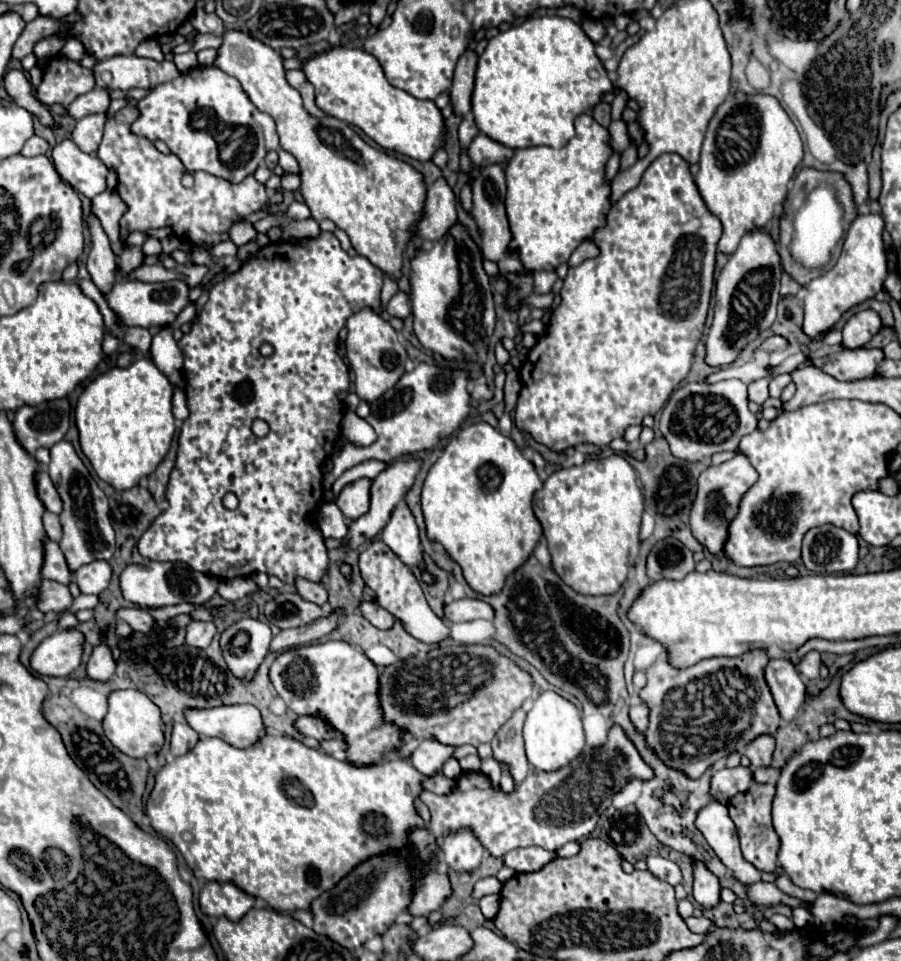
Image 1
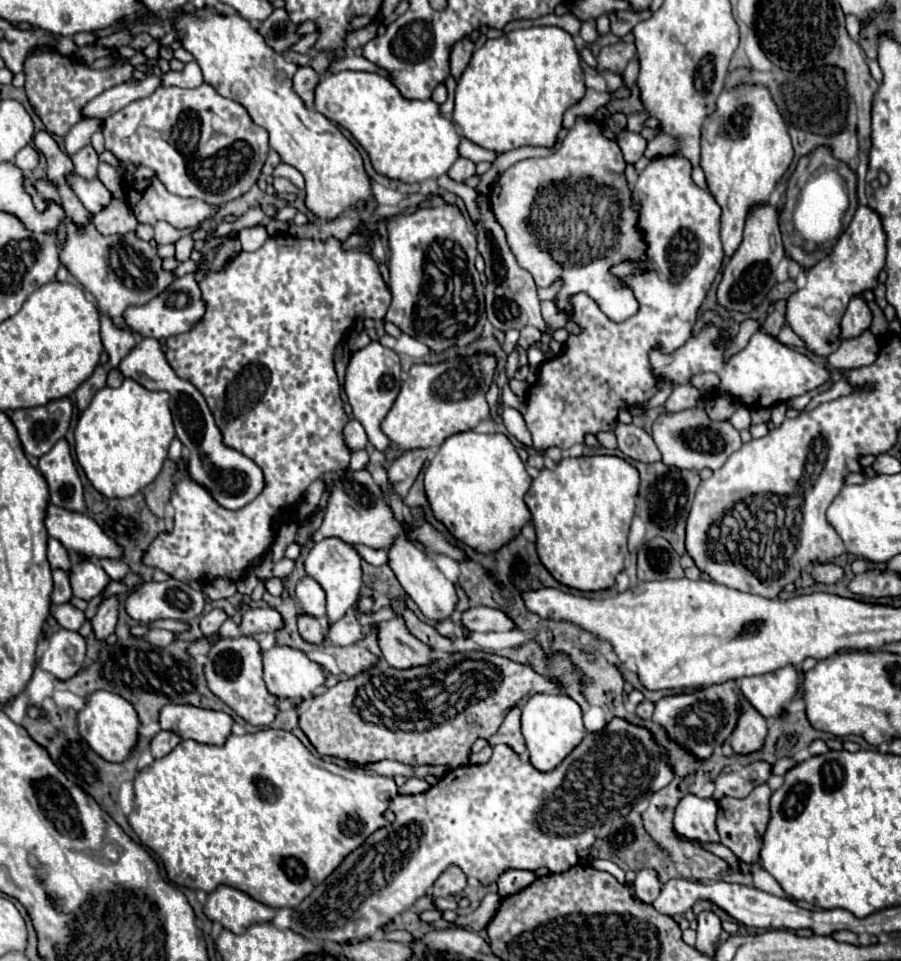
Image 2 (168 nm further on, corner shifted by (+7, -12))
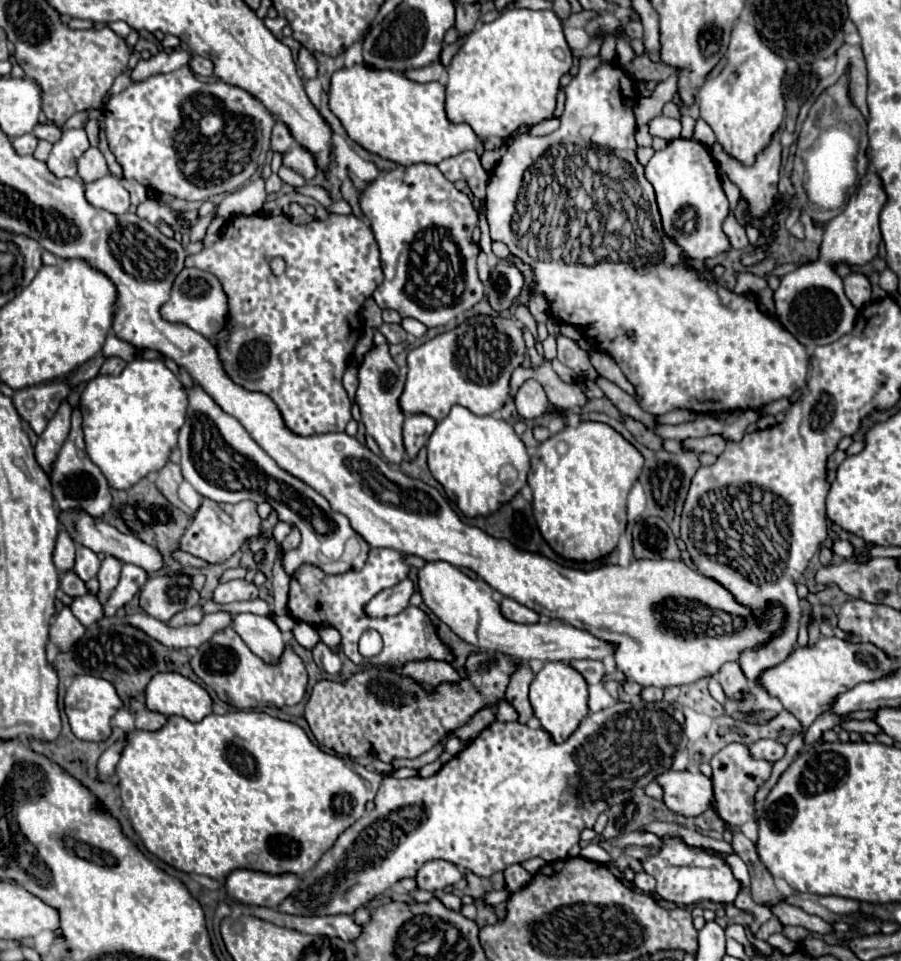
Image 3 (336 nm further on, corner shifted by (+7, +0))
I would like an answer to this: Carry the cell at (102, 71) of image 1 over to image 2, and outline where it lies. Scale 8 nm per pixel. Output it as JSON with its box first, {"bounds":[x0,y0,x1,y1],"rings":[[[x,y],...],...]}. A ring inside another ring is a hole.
{"bounds":[162,62,204,88],"rings":[[[188,62],[184,66],[184,70],[180,72],[166,72],[162,74],[162,86],[178,86],[178,88],[196,88],[200,86],[204,80],[202,80],[202,72],[198,68],[196,62]]]}

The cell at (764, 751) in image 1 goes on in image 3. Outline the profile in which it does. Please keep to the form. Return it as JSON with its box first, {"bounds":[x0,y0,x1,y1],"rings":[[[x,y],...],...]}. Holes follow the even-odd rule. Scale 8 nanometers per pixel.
{"bounds":[716,662,748,698],"rings":[[[738,662],[724,664],[716,676],[718,676],[718,682],[722,684],[728,698],[738,698],[740,692],[748,690],[748,680],[746,680]]]}

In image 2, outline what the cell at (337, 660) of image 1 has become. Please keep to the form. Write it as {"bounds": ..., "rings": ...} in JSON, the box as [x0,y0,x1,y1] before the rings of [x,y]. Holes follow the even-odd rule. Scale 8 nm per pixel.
{"bounds":[262,646,330,706],"rings":[[[272,646],[270,650],[262,650],[264,656],[264,682],[270,694],[274,694],[278,700],[292,700],[294,706],[314,696],[318,688],[326,686],[326,680],[330,678],[330,672],[312,660],[302,650],[290,648],[290,646]]]}

